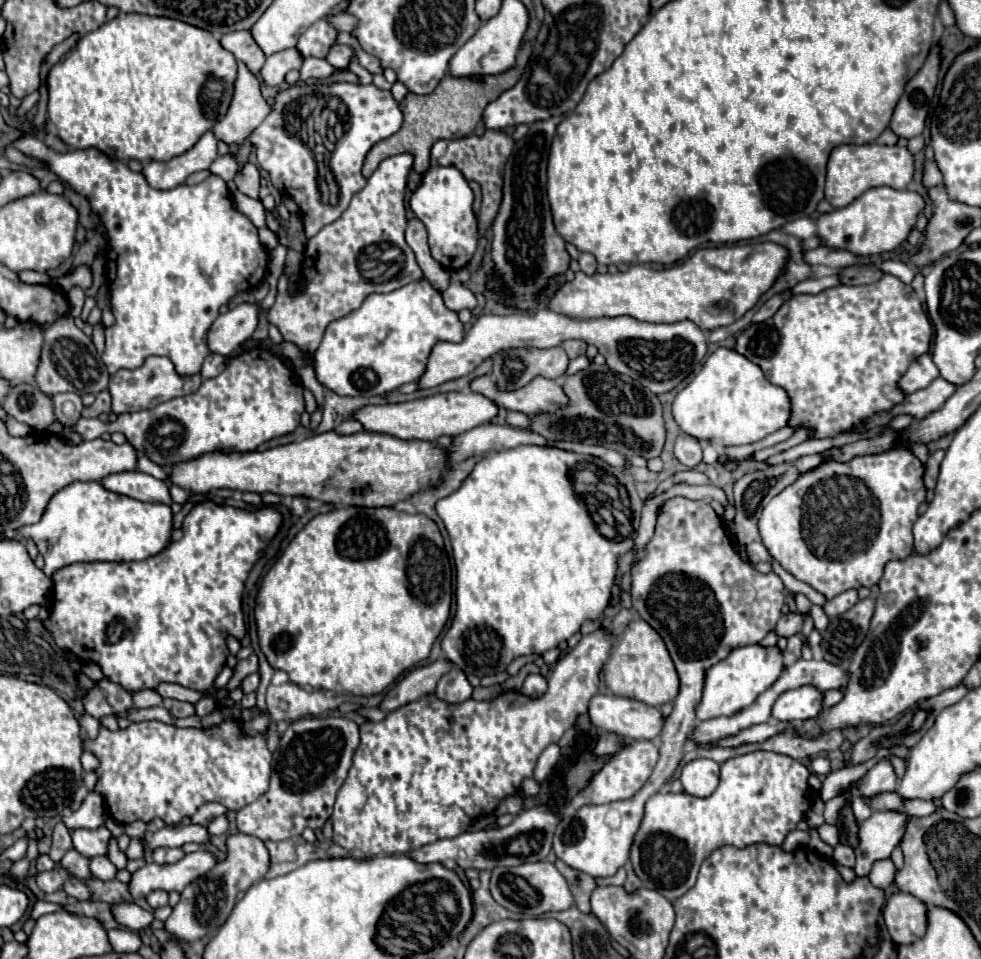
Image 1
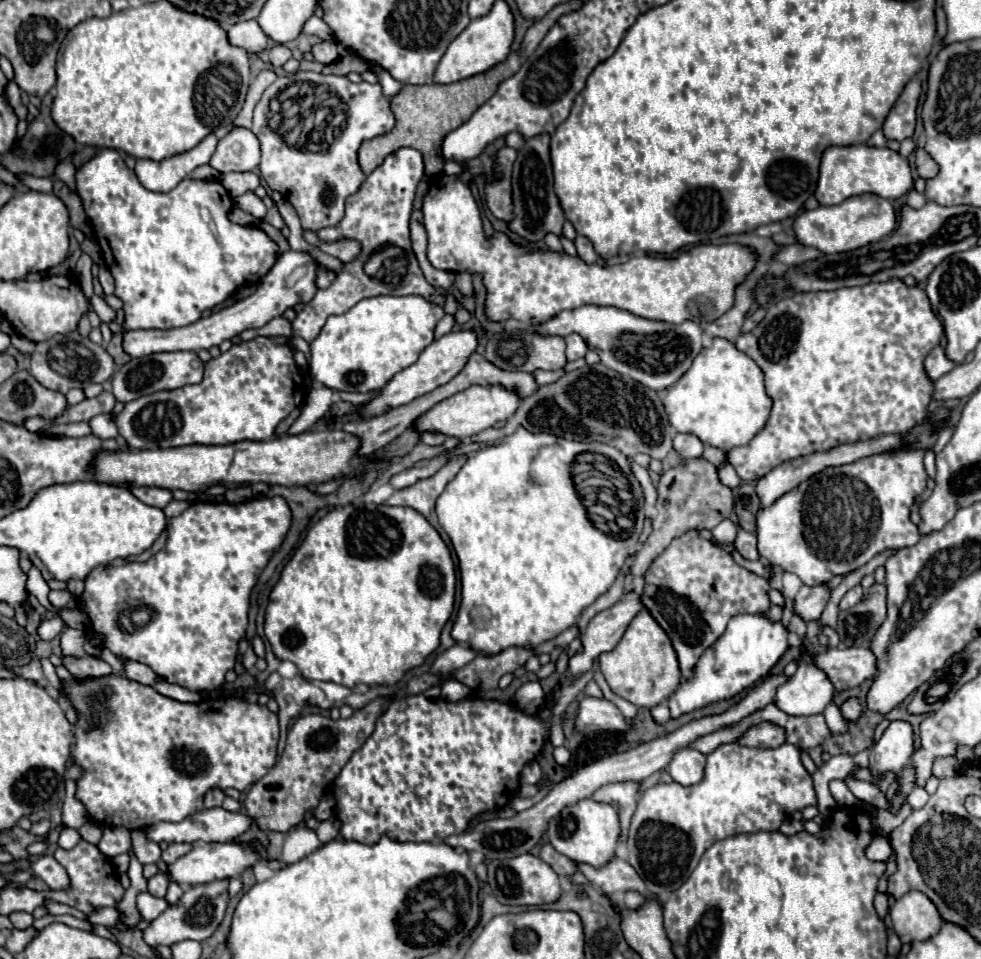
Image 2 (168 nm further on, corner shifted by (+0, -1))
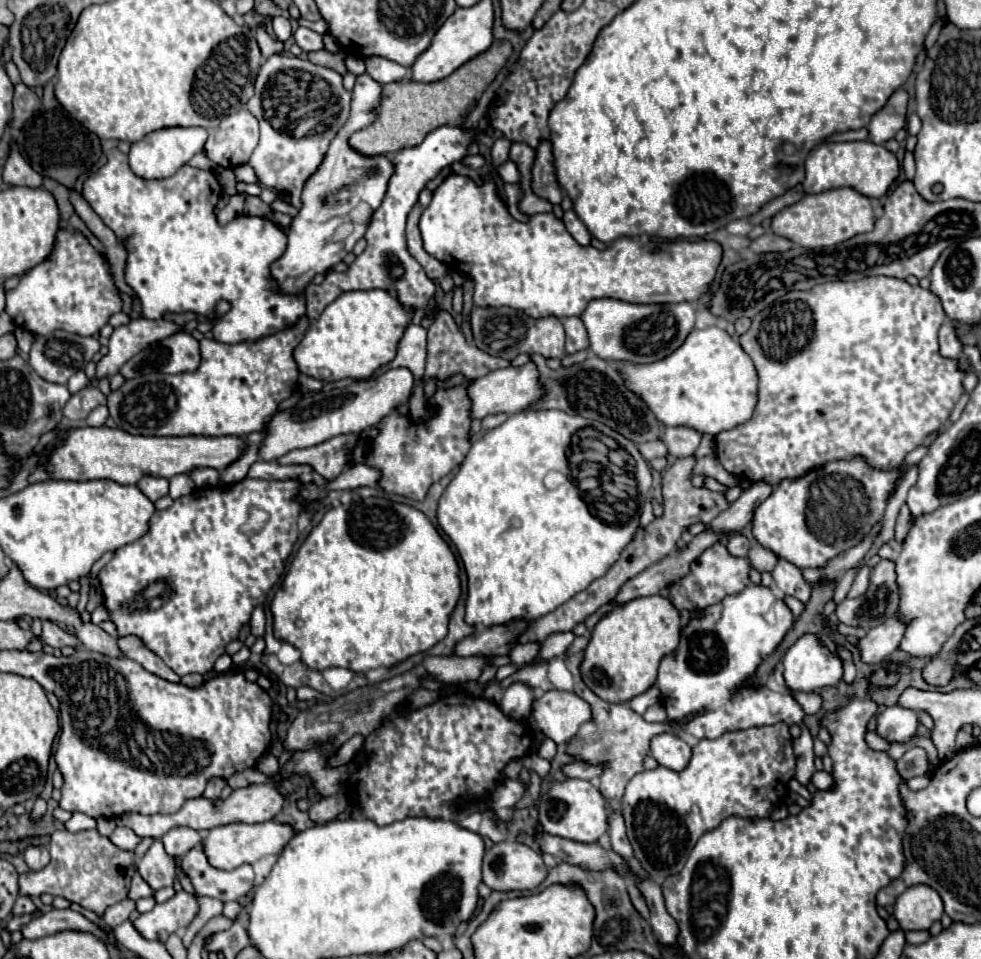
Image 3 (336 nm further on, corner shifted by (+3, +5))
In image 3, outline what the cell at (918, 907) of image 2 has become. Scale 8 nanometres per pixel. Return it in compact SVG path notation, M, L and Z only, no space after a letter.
M925 884L911 886L895 902L895 918L903 932L929 930L943 916L941 896Z

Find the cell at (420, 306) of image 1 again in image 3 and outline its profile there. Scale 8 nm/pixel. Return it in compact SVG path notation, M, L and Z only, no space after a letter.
M351 290L335 298L323 314L309 324L303 340L293 350L299 372L321 382L341 378L369 378L377 368L391 362L413 310L405 310L385 290Z

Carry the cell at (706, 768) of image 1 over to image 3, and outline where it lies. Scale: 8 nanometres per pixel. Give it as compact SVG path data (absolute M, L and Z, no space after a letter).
M657 734L651 738L651 756L665 768L671 770L683 770L689 764L691 758L691 746L681 740L677 734Z

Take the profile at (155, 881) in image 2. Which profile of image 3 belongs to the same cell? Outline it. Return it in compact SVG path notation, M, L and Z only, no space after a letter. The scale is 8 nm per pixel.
M155 840L151 844L151 848L139 860L137 868L139 868L139 874L143 876L143 880L153 890L173 886L173 882L177 880L177 864L175 864L175 858L171 858L165 852L161 840Z

